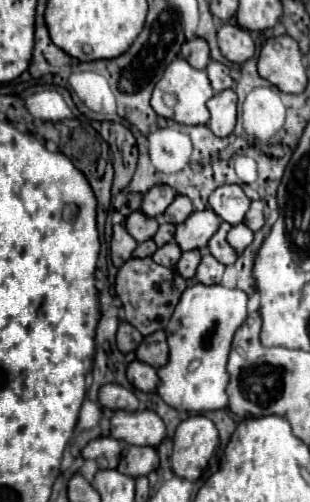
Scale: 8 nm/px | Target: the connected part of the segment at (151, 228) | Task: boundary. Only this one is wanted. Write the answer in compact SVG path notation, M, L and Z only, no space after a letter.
M134 211L126 219L126 229L138 243L142 243L142 241L154 237L154 233L158 231L158 221L154 217L146 217L142 211Z

